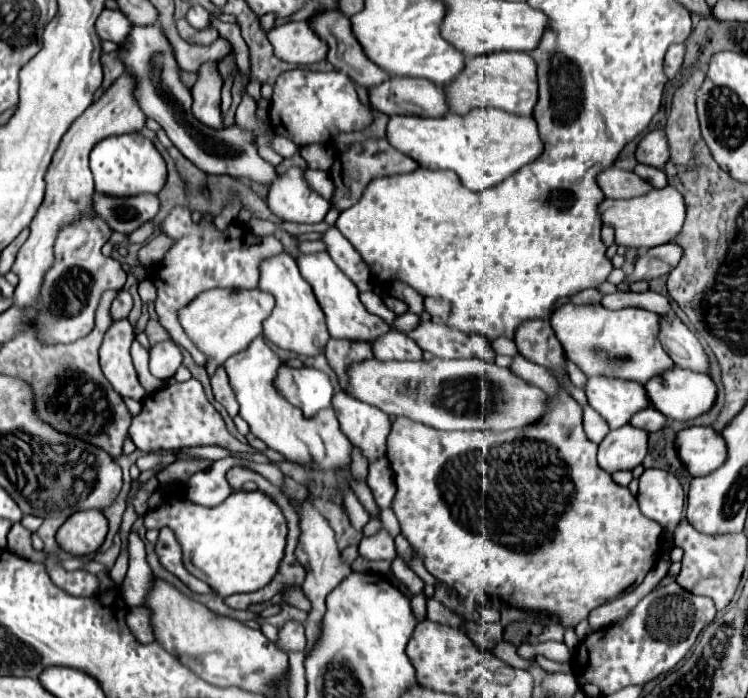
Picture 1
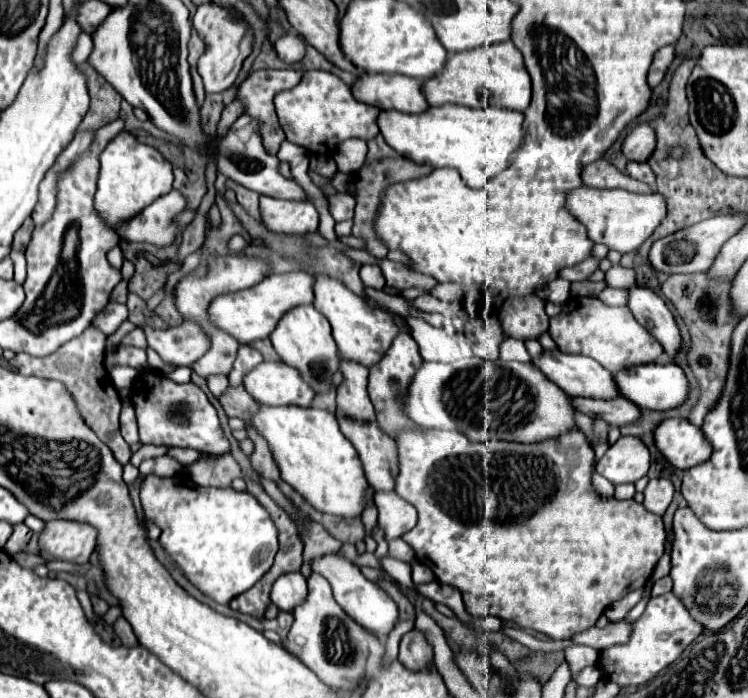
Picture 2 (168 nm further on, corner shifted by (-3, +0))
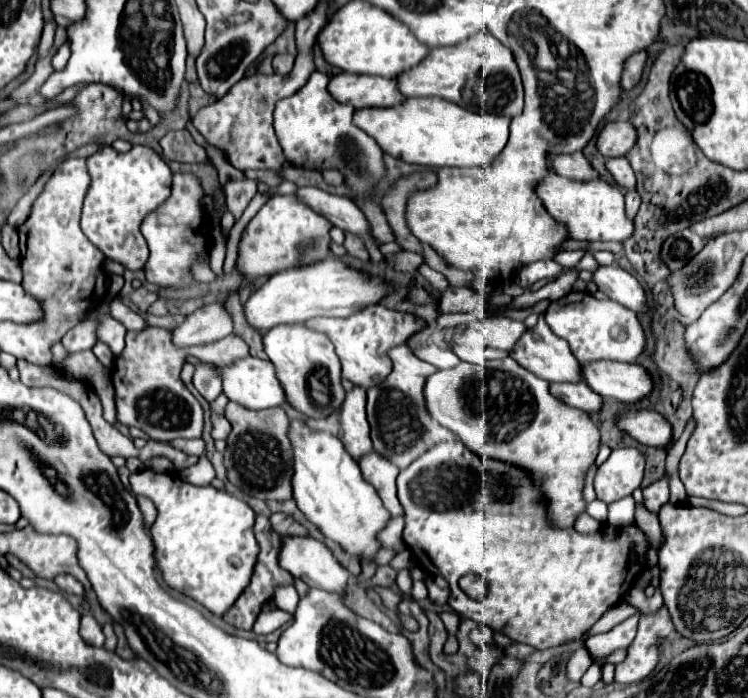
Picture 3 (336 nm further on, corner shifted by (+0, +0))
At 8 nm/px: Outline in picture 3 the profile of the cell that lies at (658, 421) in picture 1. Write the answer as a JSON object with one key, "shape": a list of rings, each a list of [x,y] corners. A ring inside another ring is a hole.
{"shape":[[[555,382],[555,384],[549,384],[549,392],[557,400],[561,400],[573,408],[585,410],[585,412],[597,410],[603,402],[599,394],[593,394],[593,390],[589,390],[589,386],[585,386],[585,382],[575,382],[575,384],[567,384],[567,382],[557,384]]]}

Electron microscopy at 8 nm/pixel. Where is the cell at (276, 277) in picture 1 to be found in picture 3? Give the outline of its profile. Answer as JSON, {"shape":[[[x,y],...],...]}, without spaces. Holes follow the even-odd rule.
{"shape":[[[281,324],[263,336],[263,344],[289,406],[307,418],[319,420],[327,418],[343,404],[345,390],[341,386],[341,362],[325,334],[317,334],[303,324]]]}

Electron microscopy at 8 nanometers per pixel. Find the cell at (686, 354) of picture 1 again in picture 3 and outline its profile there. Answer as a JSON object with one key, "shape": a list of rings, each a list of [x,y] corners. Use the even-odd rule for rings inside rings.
{"shape":[[[615,264],[599,266],[593,272],[591,280],[611,300],[615,300],[623,306],[629,306],[635,312],[639,312],[645,306],[645,292],[639,286],[639,282],[627,270],[615,266]]]}

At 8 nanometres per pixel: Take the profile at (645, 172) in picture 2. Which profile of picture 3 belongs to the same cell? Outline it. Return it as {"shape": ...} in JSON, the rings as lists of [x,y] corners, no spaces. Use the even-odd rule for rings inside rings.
{"shape":[[[619,156],[619,158],[609,158],[609,160],[605,162],[605,166],[607,166],[607,170],[611,172],[611,176],[615,178],[615,182],[617,182],[619,186],[623,186],[625,190],[635,188],[635,174],[633,174],[629,162],[627,162],[623,156]]]}

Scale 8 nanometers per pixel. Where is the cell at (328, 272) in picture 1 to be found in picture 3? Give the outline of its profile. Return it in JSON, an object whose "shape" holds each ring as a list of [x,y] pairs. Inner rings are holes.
{"shape":[[[377,304],[377,306],[367,306],[349,318],[313,318],[305,322],[305,326],[315,332],[323,332],[333,342],[335,352],[343,364],[343,378],[367,390],[371,386],[381,384],[393,370],[389,350],[393,346],[407,344],[407,340],[413,334],[425,328],[425,322],[409,312],[397,312]]]}

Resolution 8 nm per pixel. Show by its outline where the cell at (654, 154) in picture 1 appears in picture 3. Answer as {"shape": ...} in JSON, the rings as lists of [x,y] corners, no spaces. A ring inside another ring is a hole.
{"shape":[[[607,122],[599,132],[595,144],[605,158],[615,158],[625,156],[633,148],[635,140],[637,132],[633,130],[631,122]]]}

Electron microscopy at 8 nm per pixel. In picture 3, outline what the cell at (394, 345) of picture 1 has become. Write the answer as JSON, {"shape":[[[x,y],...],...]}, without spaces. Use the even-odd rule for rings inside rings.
{"shape":[[[395,346],[389,354],[393,360],[393,372],[385,378],[385,382],[367,390],[367,420],[371,426],[373,450],[403,470],[435,444],[459,438],[435,422],[425,404],[425,380],[437,372],[437,368],[417,358],[409,346]]]}

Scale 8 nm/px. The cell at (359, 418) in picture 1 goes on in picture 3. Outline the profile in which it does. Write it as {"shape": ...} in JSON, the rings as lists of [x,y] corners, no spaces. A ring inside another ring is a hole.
{"shape":[[[369,452],[365,458],[359,462],[363,478],[377,490],[379,498],[383,500],[383,506],[389,510],[391,518],[397,518],[403,514],[401,504],[397,500],[397,488],[395,488],[395,478],[399,474],[397,466],[393,466],[387,458],[381,458],[375,452]]]}

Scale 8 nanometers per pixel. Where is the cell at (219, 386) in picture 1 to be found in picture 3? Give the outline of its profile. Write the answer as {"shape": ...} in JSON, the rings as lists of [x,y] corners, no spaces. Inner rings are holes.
{"shape":[[[235,402],[225,408],[225,418],[233,430],[227,436],[227,448],[223,452],[223,464],[227,468],[227,480],[241,492],[267,500],[291,498],[293,476],[293,444],[289,440],[289,418],[281,406],[267,410],[247,410]]]}

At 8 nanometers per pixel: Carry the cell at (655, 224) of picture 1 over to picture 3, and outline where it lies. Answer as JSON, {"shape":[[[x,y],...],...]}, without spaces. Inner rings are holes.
{"shape":[[[557,174],[545,176],[537,186],[535,194],[543,202],[545,210],[565,226],[567,236],[573,240],[617,240],[623,242],[633,234],[633,220],[625,218],[625,202],[619,188],[607,184],[601,178],[577,182]]]}

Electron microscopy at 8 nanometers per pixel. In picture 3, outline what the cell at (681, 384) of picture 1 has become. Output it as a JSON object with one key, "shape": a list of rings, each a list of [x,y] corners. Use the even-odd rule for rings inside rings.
{"shape":[[[595,360],[581,364],[583,382],[603,398],[615,398],[625,404],[633,404],[645,398],[651,388],[651,376],[637,364]]]}

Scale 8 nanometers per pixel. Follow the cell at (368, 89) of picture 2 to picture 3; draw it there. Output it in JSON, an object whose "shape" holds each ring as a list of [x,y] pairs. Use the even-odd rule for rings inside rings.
{"shape":[[[339,72],[337,76],[331,76],[327,88],[337,102],[353,108],[385,108],[395,106],[403,100],[401,92],[397,90],[397,82],[393,78],[381,76],[359,76]]]}

